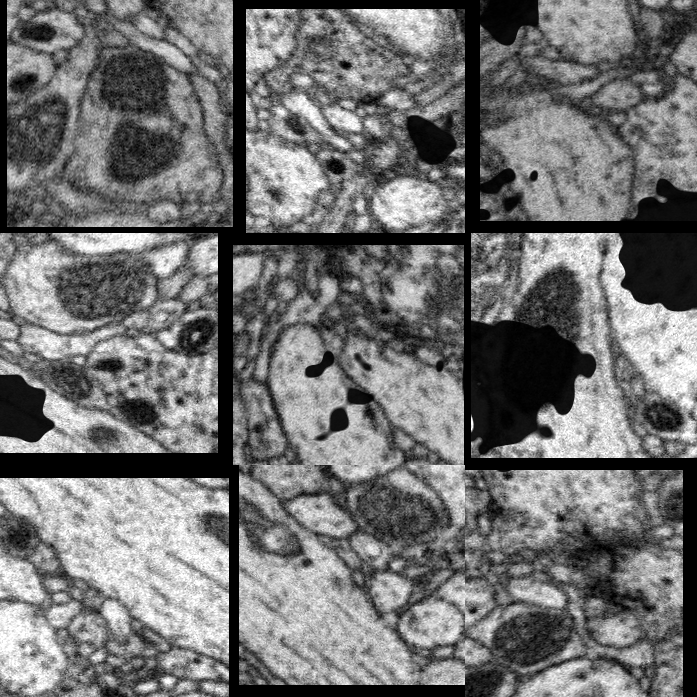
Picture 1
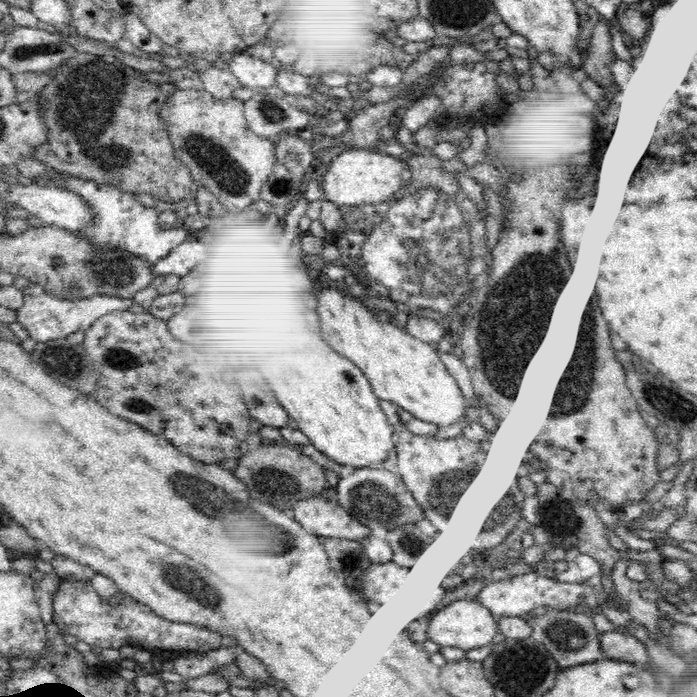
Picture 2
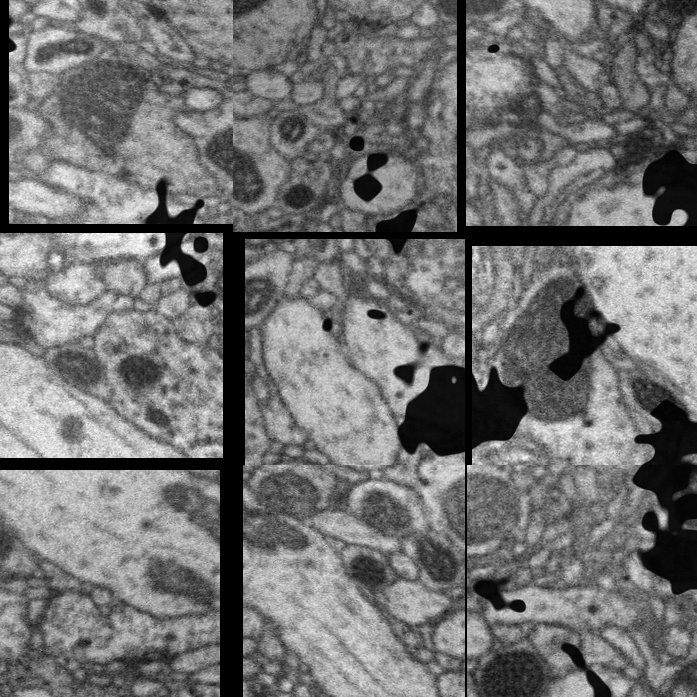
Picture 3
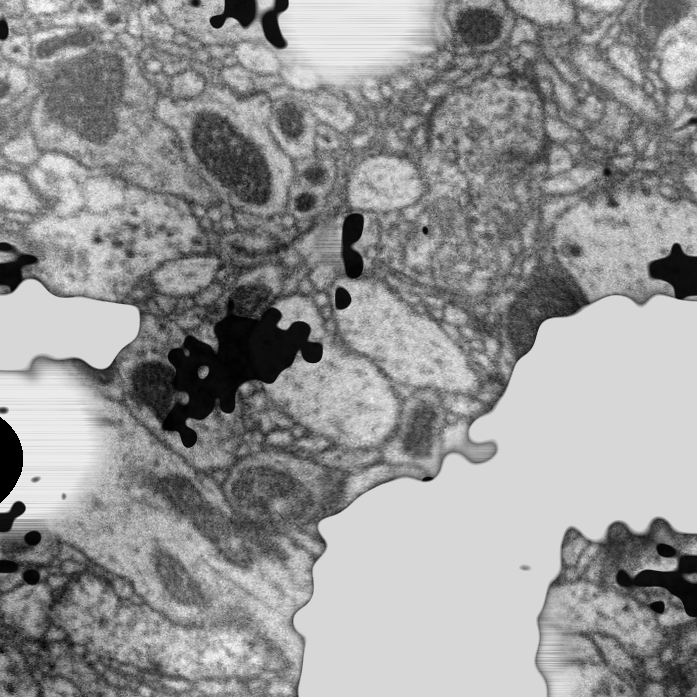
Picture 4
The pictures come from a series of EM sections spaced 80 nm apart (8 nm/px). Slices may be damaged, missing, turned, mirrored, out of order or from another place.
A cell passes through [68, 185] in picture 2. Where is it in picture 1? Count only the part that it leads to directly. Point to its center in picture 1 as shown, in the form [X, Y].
[168, 261]

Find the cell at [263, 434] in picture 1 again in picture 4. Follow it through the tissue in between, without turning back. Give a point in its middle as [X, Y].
[258, 413]

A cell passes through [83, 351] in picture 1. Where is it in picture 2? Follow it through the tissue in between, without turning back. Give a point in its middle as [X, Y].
[49, 320]

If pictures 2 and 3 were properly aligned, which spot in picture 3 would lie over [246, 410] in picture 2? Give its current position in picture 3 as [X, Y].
[266, 432]

